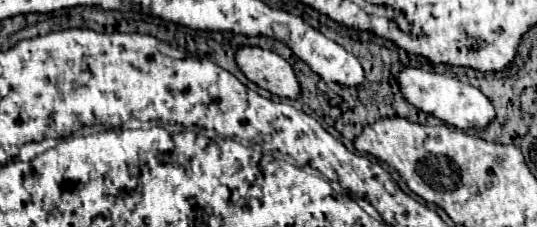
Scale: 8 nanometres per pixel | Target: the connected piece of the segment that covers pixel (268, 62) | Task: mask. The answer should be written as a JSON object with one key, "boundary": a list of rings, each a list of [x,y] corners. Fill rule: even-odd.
{"boundary":[[[240,47],[236,51],[236,63],[246,79],[258,87],[290,99],[300,95],[300,85],[292,67],[270,49]]]}

